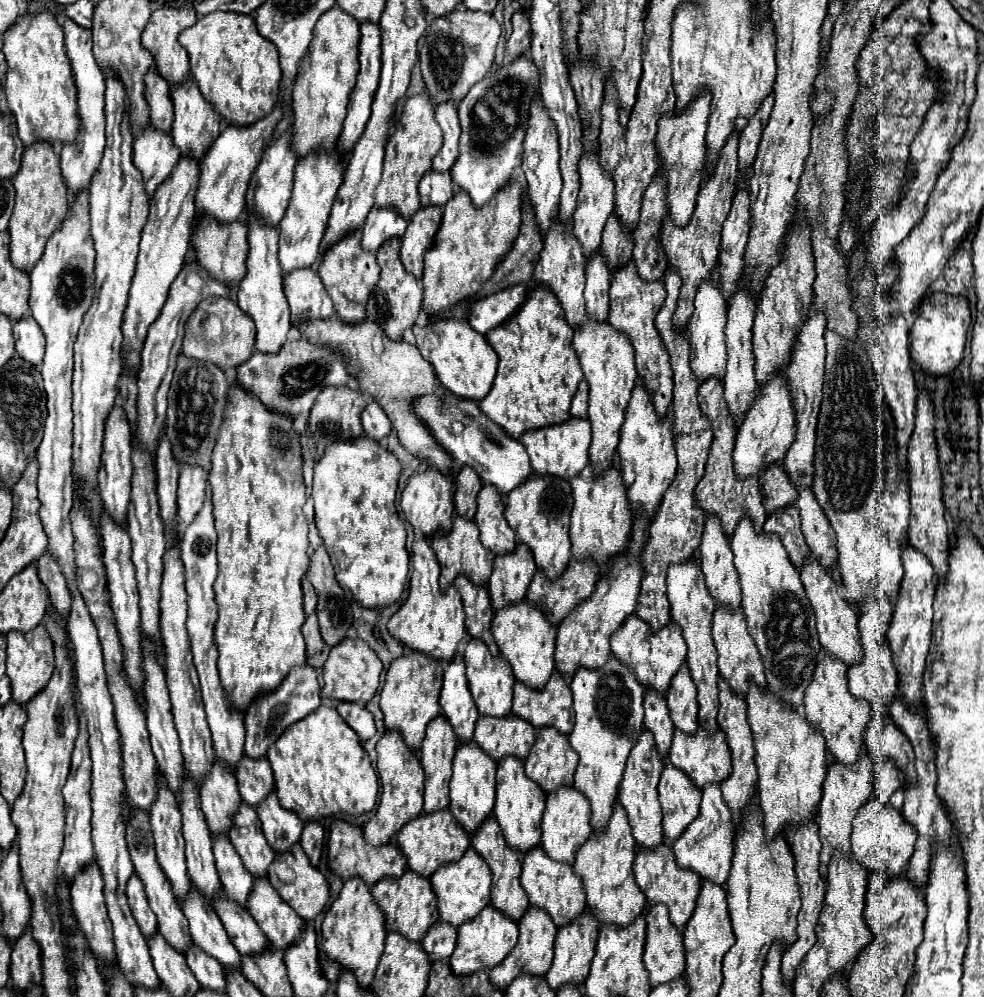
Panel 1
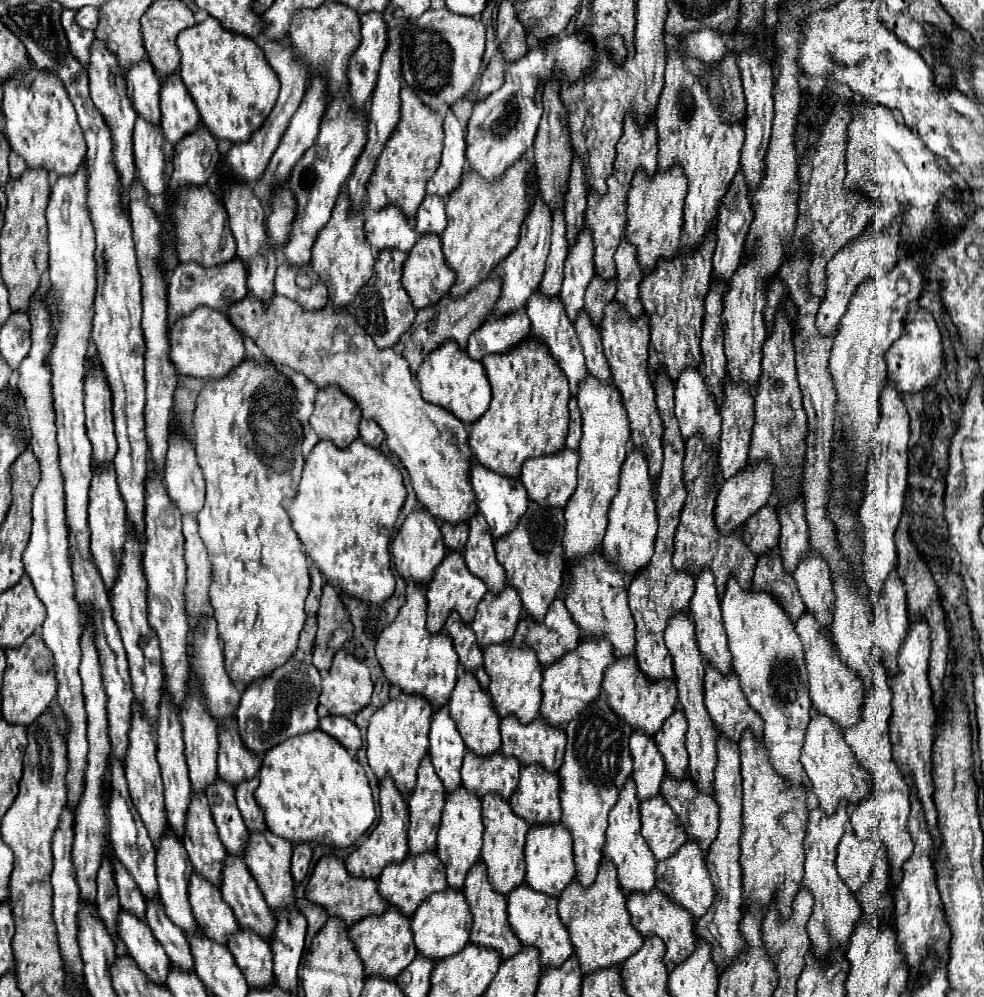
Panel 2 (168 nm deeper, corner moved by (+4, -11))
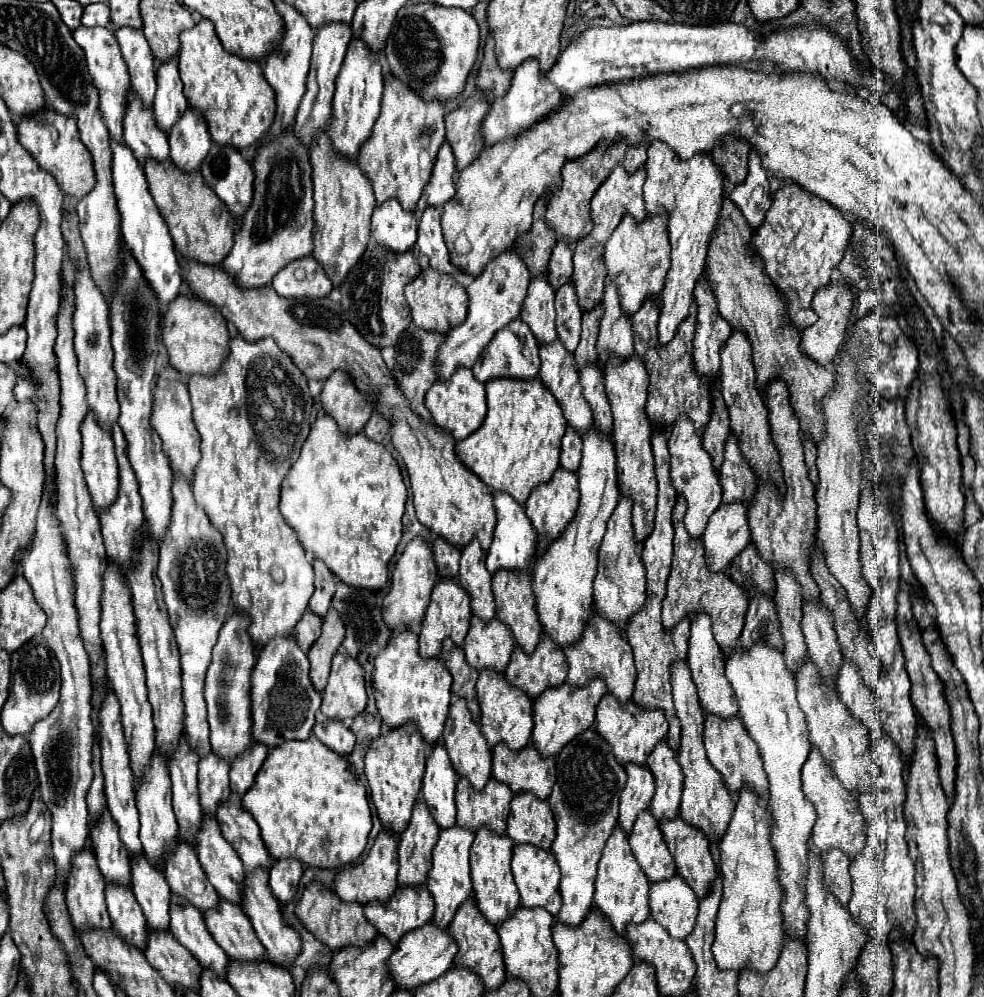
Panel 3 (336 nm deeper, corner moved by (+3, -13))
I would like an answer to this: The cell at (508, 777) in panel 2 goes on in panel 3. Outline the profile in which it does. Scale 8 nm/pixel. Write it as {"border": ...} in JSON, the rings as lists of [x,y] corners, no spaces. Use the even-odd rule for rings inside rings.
{"border":[[[461,777],[457,781],[457,823],[477,831],[481,825],[487,825],[495,833],[505,833],[507,817],[509,817],[509,803],[513,793],[507,785],[499,781],[487,781],[481,793],[473,791],[469,781]]]}

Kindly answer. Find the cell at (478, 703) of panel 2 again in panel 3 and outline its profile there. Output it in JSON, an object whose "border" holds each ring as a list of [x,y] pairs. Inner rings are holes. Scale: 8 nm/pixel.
{"border":[[[457,699],[451,703],[449,717],[447,717],[445,731],[443,731],[441,739],[449,749],[449,757],[451,757],[451,763],[455,767],[457,775],[467,777],[475,789],[483,789],[485,781],[491,777],[491,747],[485,741],[485,735],[481,733],[481,725],[477,721],[473,721],[471,711],[465,701]]]}

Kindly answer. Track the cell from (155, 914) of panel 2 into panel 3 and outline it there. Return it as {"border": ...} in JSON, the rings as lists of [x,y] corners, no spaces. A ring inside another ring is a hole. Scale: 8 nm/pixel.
{"border":[[[145,855],[131,859],[133,895],[137,897],[151,931],[169,931],[169,901],[171,891],[159,869],[155,869]]]}

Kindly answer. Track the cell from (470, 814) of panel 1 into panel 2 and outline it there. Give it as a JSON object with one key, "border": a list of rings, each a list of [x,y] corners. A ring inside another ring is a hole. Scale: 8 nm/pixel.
{"border":[[[458,787],[452,795],[446,797],[446,805],[442,811],[442,823],[438,829],[438,845],[436,855],[446,867],[446,881],[450,889],[460,891],[464,887],[466,873],[470,867],[480,859],[480,835],[482,835],[482,811],[480,811],[480,799],[472,799],[464,787]]]}

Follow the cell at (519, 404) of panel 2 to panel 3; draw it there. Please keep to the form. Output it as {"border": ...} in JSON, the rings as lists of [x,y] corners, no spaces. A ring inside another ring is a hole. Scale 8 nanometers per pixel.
{"border":[[[539,375],[533,381],[513,381],[499,377],[485,385],[487,391],[487,417],[483,425],[467,439],[457,443],[459,459],[477,473],[485,485],[509,493],[523,503],[531,489],[549,481],[559,467],[561,439],[567,429],[561,407],[541,385]]]}

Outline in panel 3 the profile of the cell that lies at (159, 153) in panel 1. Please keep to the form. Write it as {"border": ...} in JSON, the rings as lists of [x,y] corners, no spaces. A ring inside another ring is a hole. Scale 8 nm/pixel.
{"border":[[[131,91],[125,113],[125,145],[135,153],[141,167],[149,161],[167,161],[169,143],[167,135],[155,125],[153,111],[141,103],[141,99]]]}

